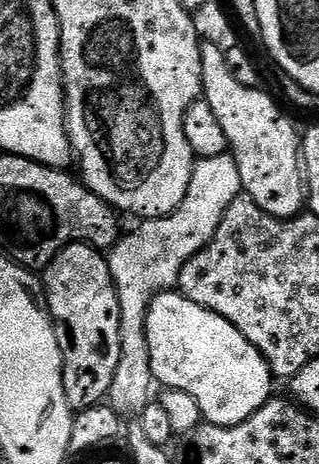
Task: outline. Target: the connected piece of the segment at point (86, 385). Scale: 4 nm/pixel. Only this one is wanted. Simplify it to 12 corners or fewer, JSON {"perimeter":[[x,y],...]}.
{"perimeter":[[66,246],[40,278],[79,412],[124,361],[107,255]]}

